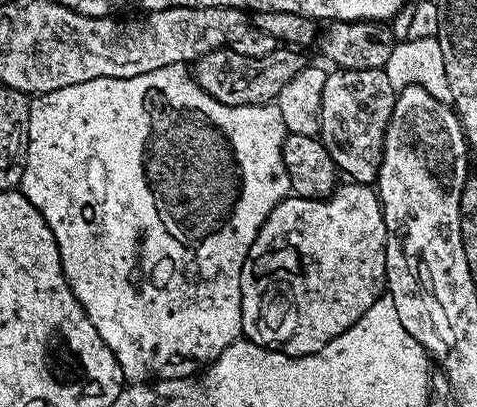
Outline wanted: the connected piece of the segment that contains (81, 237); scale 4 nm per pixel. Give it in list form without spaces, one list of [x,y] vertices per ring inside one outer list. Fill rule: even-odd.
[[[178,64],[176,66],[157,68],[139,76],[97,78],[95,80],[85,80],[79,84],[69,84],[63,88],[50,90],[47,94],[38,95],[32,101],[31,111],[29,112],[29,144],[27,145],[27,159],[25,160],[25,172],[23,173],[21,189],[25,197],[38,208],[43,214],[44,220],[49,224],[49,228],[59,244],[59,255],[63,260],[63,274],[66,275],[67,283],[70,284],[75,293],[75,299],[82,304],[83,309],[90,316],[91,323],[95,325],[101,338],[114,351],[123,369],[124,379],[131,384],[147,384],[152,380],[194,376],[210,366],[211,363],[216,362],[221,356],[221,352],[225,352],[225,348],[229,348],[229,344],[240,341],[243,333],[243,321],[241,320],[241,276],[243,275],[243,265],[247,259],[247,253],[253,244],[253,240],[259,235],[259,229],[265,224],[269,212],[273,212],[273,208],[277,208],[277,204],[292,193],[291,177],[287,171],[287,166],[283,163],[285,139],[288,137],[289,131],[278,105],[230,106],[221,100],[217,100],[213,95],[207,94],[196,79],[195,82],[191,79],[191,74],[187,70],[190,69],[186,65]]]

